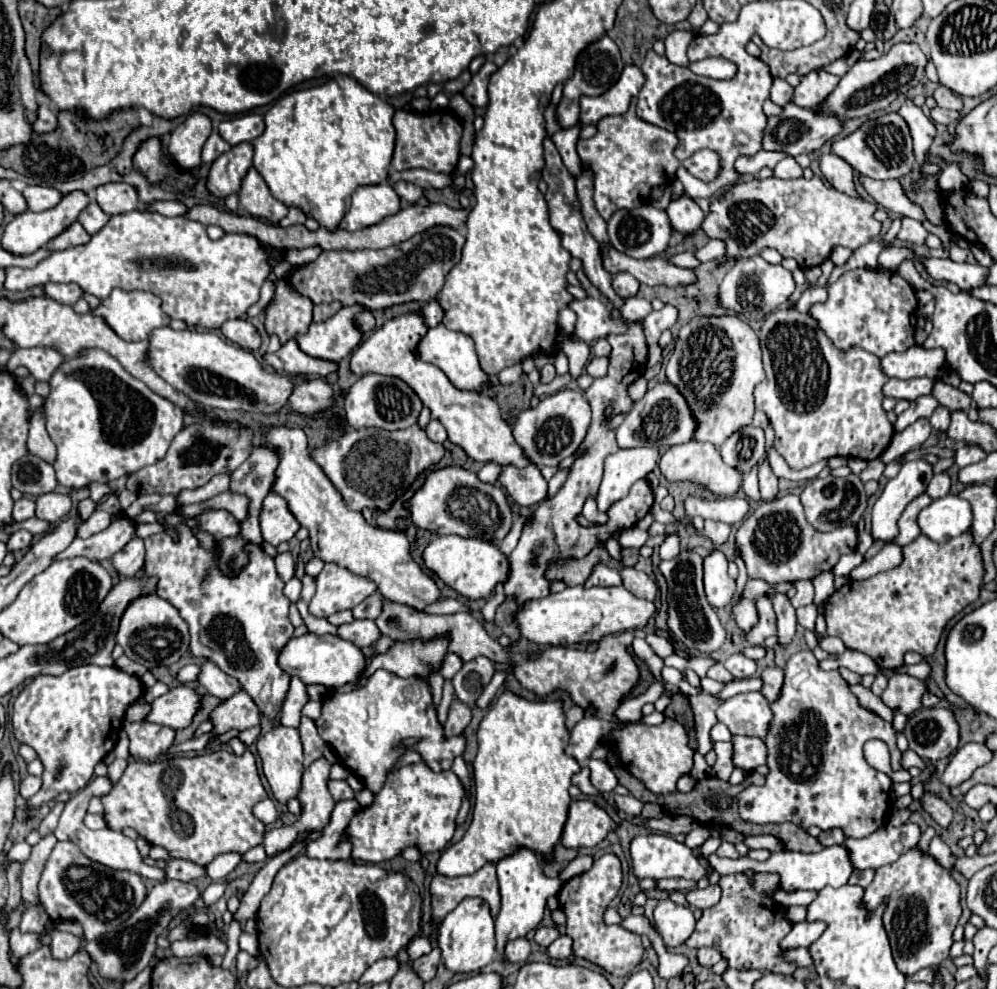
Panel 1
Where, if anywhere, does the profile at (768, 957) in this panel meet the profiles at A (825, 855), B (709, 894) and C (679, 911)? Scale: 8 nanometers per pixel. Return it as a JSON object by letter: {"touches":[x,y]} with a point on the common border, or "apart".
{"A":{"touches":[769,872]},"B":{"touches":[719,899]},"C":{"touches":[692,932]}}

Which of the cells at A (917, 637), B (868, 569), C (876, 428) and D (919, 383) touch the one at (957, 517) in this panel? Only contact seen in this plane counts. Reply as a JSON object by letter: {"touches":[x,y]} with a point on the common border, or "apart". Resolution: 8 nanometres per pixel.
{"A":{"touches":[943,542]},"B":"apart","C":"apart","D":"apart"}

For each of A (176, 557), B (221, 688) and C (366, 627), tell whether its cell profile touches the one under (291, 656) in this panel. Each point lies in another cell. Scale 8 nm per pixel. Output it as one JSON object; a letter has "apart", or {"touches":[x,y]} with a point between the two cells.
{"A":{"touches":[279,655]},"B":"apart","C":{"touches":[348,640]}}

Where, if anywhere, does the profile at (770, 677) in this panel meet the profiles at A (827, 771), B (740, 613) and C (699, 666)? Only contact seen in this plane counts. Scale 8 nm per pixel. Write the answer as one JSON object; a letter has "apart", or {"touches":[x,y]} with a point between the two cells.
{"A":{"touches":[781,687]},"B":"apart","C":"apart"}

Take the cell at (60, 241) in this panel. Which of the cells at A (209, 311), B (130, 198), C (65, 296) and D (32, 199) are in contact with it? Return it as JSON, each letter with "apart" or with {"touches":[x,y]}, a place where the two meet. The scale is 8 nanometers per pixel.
{"A":{"touches":[72,246]},"B":"apart","C":"apart","D":"apart"}

